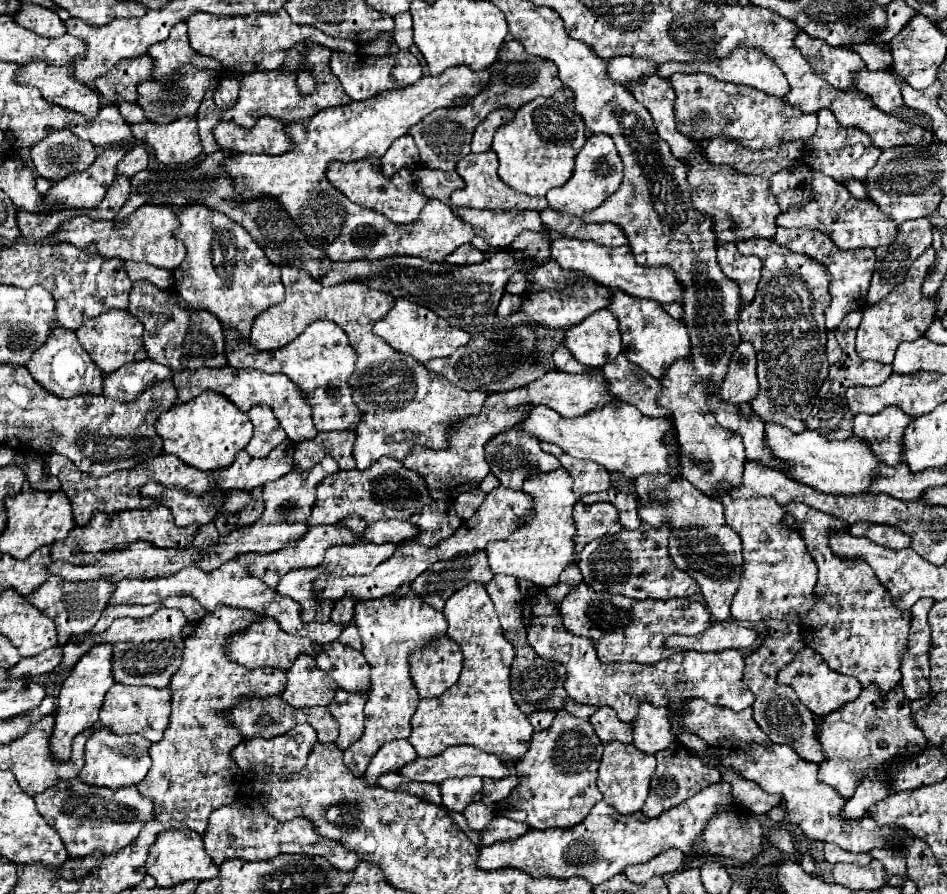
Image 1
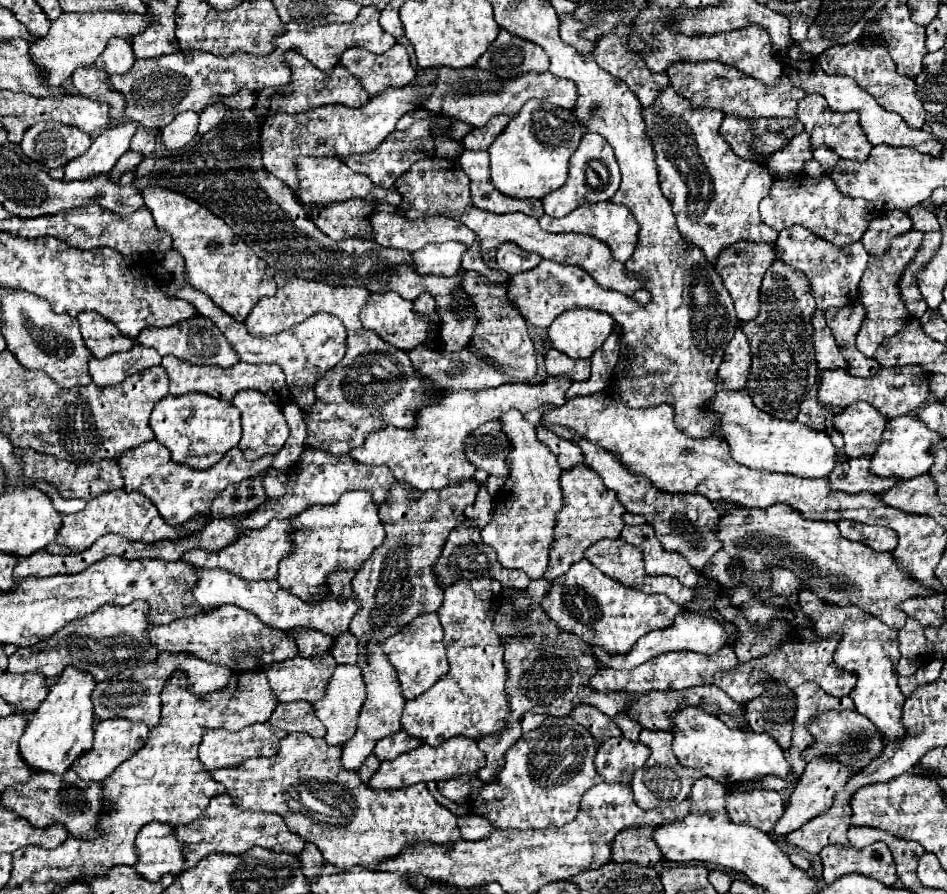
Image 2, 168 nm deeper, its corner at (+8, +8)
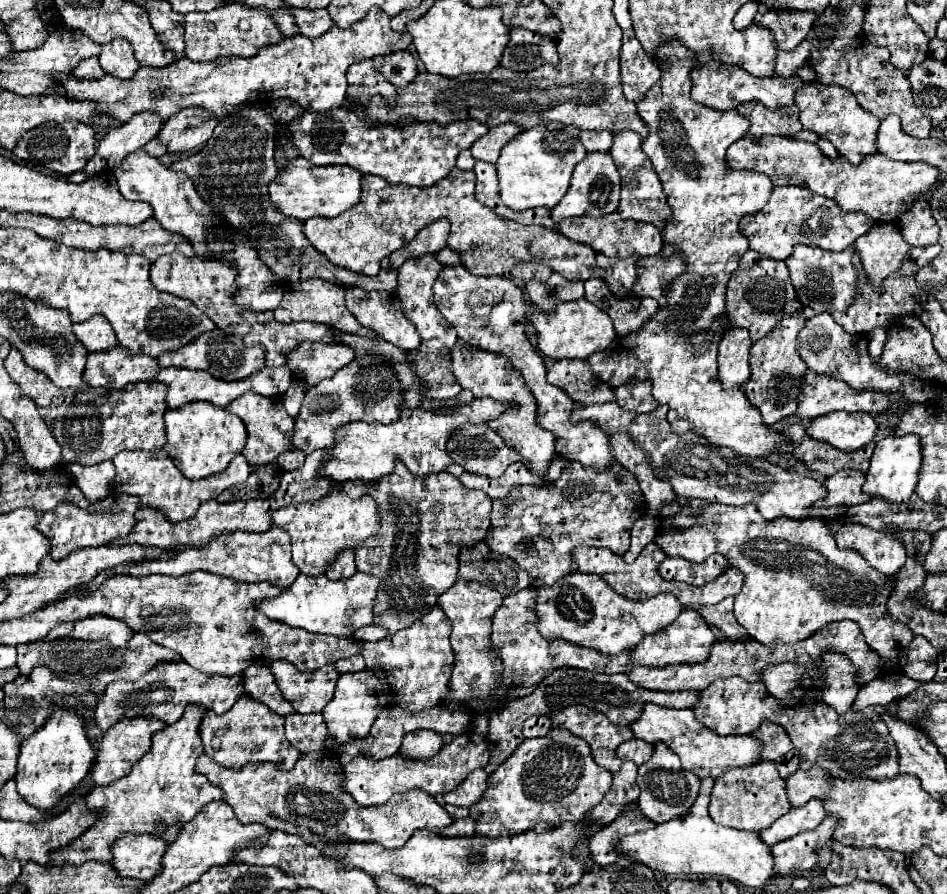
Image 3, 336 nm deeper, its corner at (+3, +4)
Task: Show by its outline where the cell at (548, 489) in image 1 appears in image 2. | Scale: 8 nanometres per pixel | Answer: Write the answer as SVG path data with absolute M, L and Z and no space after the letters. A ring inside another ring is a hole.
M506 412L506 416L500 418L504 432L510 436L512 442L512 450L506 458L508 462L508 470L510 476L502 488L502 492L498 492L496 500L494 500L494 514L492 514L492 522L482 528L480 536L482 542L492 546L498 554L498 562L504 568L518 568L524 570L532 580L538 580L544 576L546 568L548 568L548 554L554 542L554 524L556 524L556 514L562 510L562 488L560 488L560 476L562 476L562 468L558 466L556 456L542 444L538 442L538 438L534 436L534 426L528 424L520 412Z

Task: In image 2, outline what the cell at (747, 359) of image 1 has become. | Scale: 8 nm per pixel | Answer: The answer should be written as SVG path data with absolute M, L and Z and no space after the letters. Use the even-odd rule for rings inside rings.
M736 330L734 338L726 348L726 356L718 368L724 390L742 390L750 374L750 346L746 334Z

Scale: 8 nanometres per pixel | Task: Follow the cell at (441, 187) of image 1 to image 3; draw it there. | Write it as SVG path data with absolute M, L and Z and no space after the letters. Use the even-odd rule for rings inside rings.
M453 168L447 178L431 188L393 186L379 176L363 176L361 186L361 200L355 208L349 208L331 220L315 216L303 224L309 242L333 264L351 272L377 276L379 262L387 254L403 248L421 228L425 228L425 224L431 224L437 218L447 218L451 222L451 250L461 256L463 266L475 276L507 276L519 262L541 262L571 282L599 278L599 270L595 268L595 250L591 246L571 242L561 232L547 230L543 226L511 222L479 204L475 198L473 170ZM473 248L477 248L477 264L465 264L469 262Z

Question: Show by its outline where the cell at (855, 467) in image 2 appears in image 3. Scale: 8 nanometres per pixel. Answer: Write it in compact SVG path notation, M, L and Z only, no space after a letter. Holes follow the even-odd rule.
M843 470L833 476L829 476L823 482L823 488L827 490L827 496L815 502L815 508L831 508L831 506L855 506L871 500L861 486L863 486L865 474L859 470Z

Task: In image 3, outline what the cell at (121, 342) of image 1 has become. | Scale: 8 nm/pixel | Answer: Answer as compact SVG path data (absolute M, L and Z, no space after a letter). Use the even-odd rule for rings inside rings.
M91 316L85 322L73 322L73 332L89 352L101 352L117 344L115 330L103 316Z

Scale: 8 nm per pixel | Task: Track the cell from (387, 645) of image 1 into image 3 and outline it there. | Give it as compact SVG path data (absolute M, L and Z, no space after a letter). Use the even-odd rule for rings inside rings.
M395 462L391 474L377 480L375 488L363 488L359 480L345 482L343 490L351 498L369 494L381 518L381 528L371 540L355 546L359 572L379 576L381 588L375 600L375 624L395 634L425 616L437 598L455 584L459 552L481 542L489 528L491 498L481 490L467 490L447 472L419 478L403 462Z

